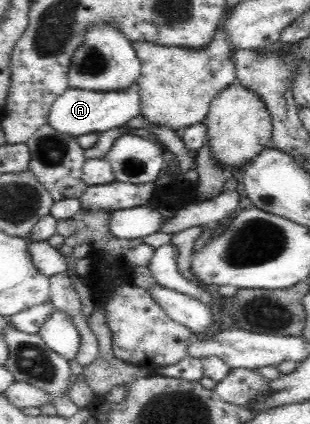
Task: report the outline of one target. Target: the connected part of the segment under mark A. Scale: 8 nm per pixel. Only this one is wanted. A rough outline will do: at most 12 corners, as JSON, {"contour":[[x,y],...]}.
{"contour":[[140,88],[74,89],[52,104],[48,125],[80,137],[140,116]]}

